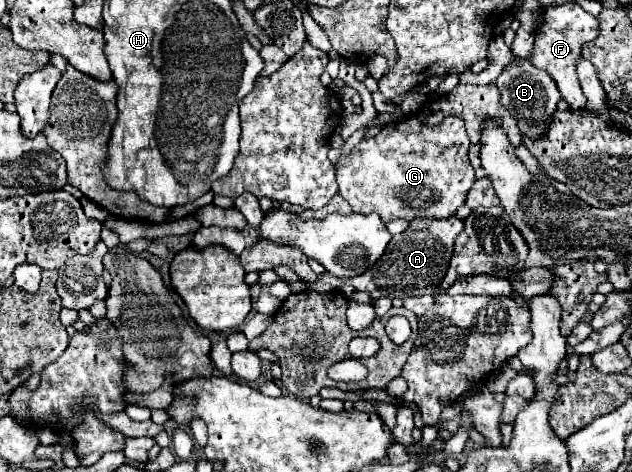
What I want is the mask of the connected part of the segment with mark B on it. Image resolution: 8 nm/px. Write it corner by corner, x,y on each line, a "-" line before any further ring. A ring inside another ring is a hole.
516,60
502,70
496,86
500,90
500,102
506,106
506,110
510,110
510,114
514,114
520,134
532,140
540,140
546,134
546,128
550,128
550,118
554,116
556,104
560,100
560,92
550,74
532,66
528,60

